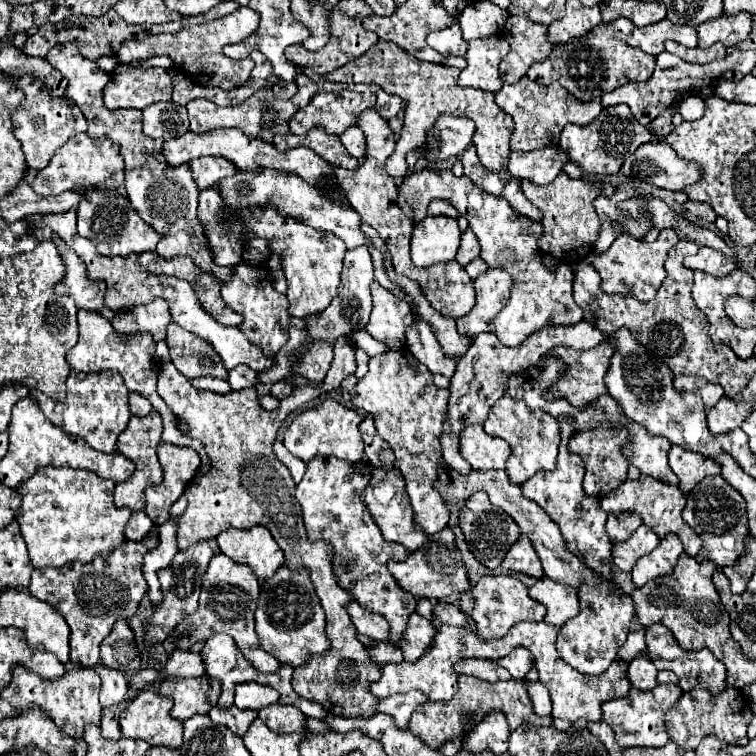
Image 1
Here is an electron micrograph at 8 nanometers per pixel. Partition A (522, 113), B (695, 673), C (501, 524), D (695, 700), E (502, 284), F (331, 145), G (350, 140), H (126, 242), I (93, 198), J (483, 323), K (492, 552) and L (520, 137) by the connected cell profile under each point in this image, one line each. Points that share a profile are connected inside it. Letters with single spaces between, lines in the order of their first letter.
A L
B
C K
D
E J
F
G
H I

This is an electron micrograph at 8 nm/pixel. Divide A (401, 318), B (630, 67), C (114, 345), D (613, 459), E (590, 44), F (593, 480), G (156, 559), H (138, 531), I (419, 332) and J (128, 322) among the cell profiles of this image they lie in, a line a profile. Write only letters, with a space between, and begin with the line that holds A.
A
B E
C
D F
G
H
I
J

